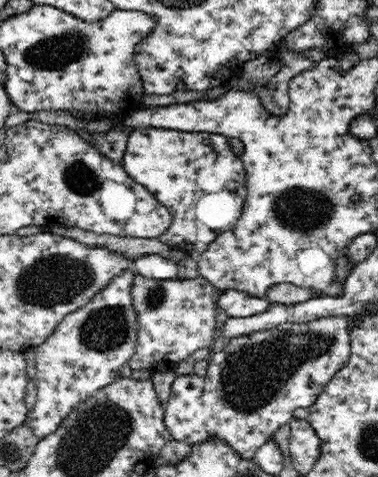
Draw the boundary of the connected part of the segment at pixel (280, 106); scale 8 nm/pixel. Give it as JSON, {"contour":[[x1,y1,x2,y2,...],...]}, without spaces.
{"contour":[[278,40,262,55,256,56,254,60,243,65,240,75,253,83,252,92,260,98,261,104,270,114,281,116,287,113,290,105,289,83,299,73,313,68,314,61,306,59,301,53,294,53,284,46,283,40]]}

